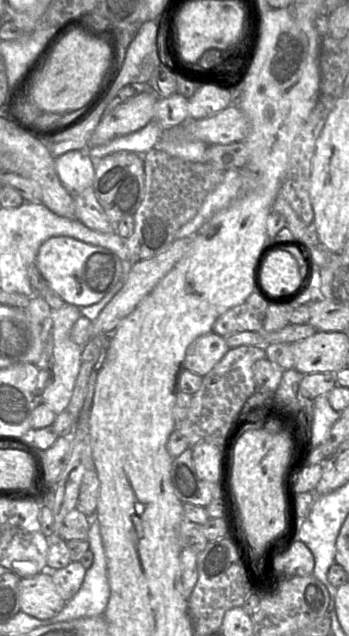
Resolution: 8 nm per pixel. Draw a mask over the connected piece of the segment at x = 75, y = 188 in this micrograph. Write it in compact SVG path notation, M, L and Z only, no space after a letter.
M69 151L55 158L55 167L61 183L73 194L92 187L95 179L95 161L86 151Z

